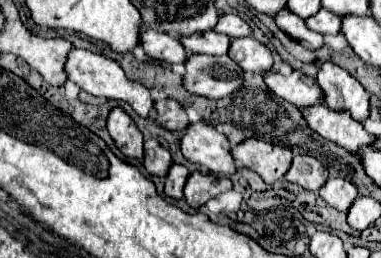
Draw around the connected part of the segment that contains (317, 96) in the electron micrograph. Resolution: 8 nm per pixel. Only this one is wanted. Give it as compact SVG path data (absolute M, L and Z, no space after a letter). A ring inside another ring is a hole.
M269 71L265 73L265 83L277 97L293 103L301 111L325 103L323 89L317 85L313 77L307 77L301 71L293 71L287 77L277 71Z

